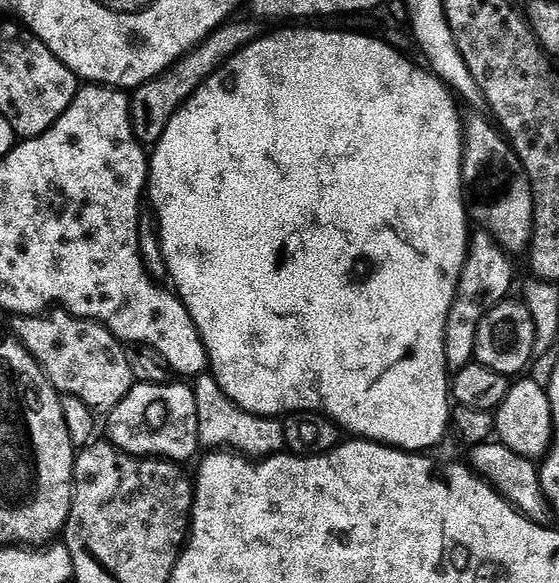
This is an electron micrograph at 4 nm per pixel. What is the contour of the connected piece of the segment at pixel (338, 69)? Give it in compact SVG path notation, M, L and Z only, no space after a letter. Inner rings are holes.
M286 26L286 27L283 27L283 28L286 28L286 29L284 29L284 30L283 30L283 32L274 32L274 33L272 33L272 34L271 34L271 36L266 36L266 35L263 35L263 36L262 36L262 37L261 37L261 38L259 38L259 39L257 39L257 40L255 40L255 41L254 41L254 43L253 43L253 44L249 44L249 46L247 46L247 48L244 48L244 49L242 49L242 51L240 51L240 52L238 52L238 53L237 53L237 54L235 54L235 56L234 56L234 57L233 57L233 58L232 58L232 59L230 59L230 61L229 61L229 62L227 62L227 63L226 63L226 65L225 65L225 66L224 66L224 67L222 67L222 68L220 68L220 69L218 69L218 71L216 71L216 72L213 72L213 74L212 74L212 75L210 75L210 76L209 76L209 78L207 78L207 79L206 79L206 81L204 81L204 82L203 82L203 84L202 84L202 85L200 85L200 87L198 87L198 88L197 88L197 90L195 90L195 91L194 91L194 95L193 95L193 96L191 96L191 97L190 97L190 99L189 99L189 100L187 100L187 101L186 101L186 103L185 103L185 104L183 104L183 105L182 105L182 107L181 107L181 108L179 108L179 109L178 109L178 111L177 111L177 112L175 112L175 114L174 114L174 116L173 116L173 118L171 118L171 119L170 119L170 121L169 121L169 122L168 122L168 126L167 126L167 127L166 127L166 129L165 129L165 130L164 130L164 134L163 134L163 135L162 135L162 137L160 137L160 138L159 138L159 139L158 139L158 143L157 143L157 144L155 144L155 145L153 145L153 148L152 148L152 155L151 155L151 156L150 156L150 157L149 157L149 161L150 161L150 178L149 178L149 181L148 181L148 196L149 196L149 199L151 199L151 198L152 198L152 199L154 199L154 205L152 205L152 211L153 211L153 213L154 213L154 215L155 215L155 216L157 216L157 218L158 218L158 238L159 238L159 240L161 240L161 241L162 241L162 253L163 253L163 254L164 254L164 258L165 258L165 259L166 259L166 271L167 271L167 273L168 273L168 280L169 280L169 283L171 283L171 282L172 282L172 283L174 283L174 285L172 285L172 288L173 288L173 291L174 291L174 292L175 292L175 293L176 293L176 295L177 295L177 297L178 297L178 299L179 299L179 300L181 300L181 302L182 302L182 305L183 305L183 306L185 306L185 308L186 308L186 309L187 309L187 310L188 310L188 314L189 314L189 315L190 315L190 317L191 317L191 318L192 318L192 322L193 322L193 323L194 323L194 325L195 325L195 326L196 326L196 330L197 330L197 331L198 331L198 333L199 333L199 334L200 334L200 338L201 338L201 339L202 339L202 341L203 341L203 342L204 342L204 346L205 346L205 347L206 347L206 359L207 359L207 361L208 361L208 368L209 368L209 371L210 371L210 372L211 372L211 373L212 373L212 375L213 375L213 376L214 376L214 377L215 377L215 378L216 378L216 382L217 382L217 383L218 383L218 384L219 384L219 386L221 386L221 387L222 387L222 389L223 389L223 390L224 390L224 394L228 394L228 398L232 398L232 402L236 402L236 406L240 406L240 407L241 407L241 408L242 408L242 409L244 409L244 411L245 411L245 412L251 412L251 413L252 413L252 414L256 414L256 415L257 415L257 416L272 416L272 417L275 417L275 418L285 418L285 417L287 417L287 416L289 416L289 415L290 415L290 413L292 413L292 412L321 412L321 413L322 413L322 415L324 415L324 416L329 416L329 417L330 417L330 419L331 419L331 420L333 420L333 421L334 421L334 423L335 423L335 424L337 424L337 425L338 425L338 427L339 427L339 429L342 429L342 430L345 430L345 431L346 431L346 428L347 428L347 430L348 430L348 431L350 431L350 433L349 433L349 435L350 435L350 436L351 436L351 437L354 437L354 438L361 438L361 439L363 439L363 440L373 440L373 441L375 441L375 442L377 442L377 443L380 443L380 444L385 444L385 445L387 445L387 446L389 446L389 447L392 447L392 448L400 448L400 449L403 449L403 450L405 450L405 451L408 451L408 452L413 452L413 453L415 453L415 454L418 454L418 453L421 453L421 452L422 452L422 451L423 451L423 450L430 450L430 449L426 449L426 448L430 448L430 447L432 447L432 446L433 446L433 444L438 444L438 443L440 443L440 442L441 442L441 440L442 440L442 439L444 439L444 438L445 438L445 436L446 436L446 432L447 432L447 436L448 436L448 429L449 429L449 428L450 428L450 427L451 427L451 424L452 424L452 376L451 376L451 373L450 373L450 372L449 372L449 371L448 371L448 372L447 372L447 373L446 373L446 360L447 360L447 362L448 362L448 363L450 363L450 364L451 364L451 366L452 366L452 367L451 367L451 369L454 369L454 370L457 370L457 369L460 369L460 368L463 368L463 366L464 366L464 365L465 365L465 364L468 364L468 363L471 363L471 361L473 361L473 360L474 360L474 351L475 351L475 350L476 350L476 334L477 334L477 333L478 333L478 327L479 327L479 326L480 326L480 322L481 322L481 321L482 321L482 320L483 320L483 318L484 318L484 317L486 317L486 315L485 315L485 314L483 314L483 313L482 313L482 308L486 308L486 304L493 304L493 305L494 305L494 307L496 307L496 306L497 306L497 304L496 304L496 303L494 303L494 300L497 300L497 301L498 301L498 303L502 303L502 302L501 302L501 300L500 300L500 299L498 299L498 296L501 296L501 298L503 298L503 299L504 299L504 300L505 300L505 299L507 299L507 297L509 297L509 296L510 296L510 295L511 295L511 292L510 292L510 283L512 283L512 282L513 282L513 280L514 280L514 268L513 268L513 266L512 266L512 265L510 265L510 263L512 263L512 260L511 260L511 257L510 257L510 256L509 256L509 255L507 255L507 253L505 253L505 252L503 252L503 251L502 251L502 247L500 247L500 245L498 245L498 243L496 243L496 242L495 242L495 240L494 240L494 239L493 239L493 238L491 238L491 237L490 237L490 236L489 236L489 235L488 235L488 234L487 234L487 233L485 233L485 232L483 232L483 231L481 231L481 230L478 230L478 231L475 231L475 233L476 233L476 234L475 234L475 236L474 236L474 241L472 241L472 242L471 242L471 244L470 244L470 228L471 228L471 229L472 229L472 224L471 224L471 221L470 221L470 220L469 220L469 219L468 219L468 200L467 200L467 197L466 197L466 196L465 196L465 195L464 195L464 185L463 185L463 183L462 183L462 150L463 150L463 147L464 147L464 123L463 123L463 124L462 124L462 116L461 116L461 114L460 114L460 113L458 113L458 106L459 106L459 107L460 107L460 104L459 104L459 101L458 101L458 100L457 100L457 99L456 99L456 96L455 96L455 93L454 93L454 92L453 92L453 91L451 91L451 90L450 90L450 88L448 88L448 87L447 87L447 84L446 84L446 83L445 83L445 82L444 82L444 81L442 81L442 80L440 80L440 79L438 79L438 77L437 77L437 76L435 76L435 75L434 75L434 73L433 73L433 72L432 72L432 71L430 71L430 70L427 70L427 69L426 69L426 68L425 68L425 67L422 67L422 68L423 68L423 69L422 69L422 68L417 68L417 66L416 66L416 65L414 65L414 64L413 64L413 62L412 62L412 61L410 61L410 60L405 60L405 58L406 58L406 56L405 56L405 55L403 55L403 53L402 53L402 52L401 52L401 51L398 51L398 50L397 50L397 49L395 49L395 48L391 48L391 47L390 47L390 45L389 45L389 44L388 44L388 43L387 43L387 41L386 41L386 40L385 40L385 39L382 39L382 38L380 38L380 40L373 40L373 38L372 38L372 37L370 37L370 36L361 36L361 34L360 34L360 33L358 33L358 32L329 32L329 30L328 30L328 29L326 29L326 28L306 28L306 27L310 27L310 26ZM458 288L459 288L459 290L460 290L460 291L462 291L462 292L463 292L463 294L464 294L464 295L466 295L466 296L462 296L462 297L460 297L460 298L459 298L459 300L458 300L458 301L456 301L456 302L455 302L455 304L454 304L454 295L456 295L456 294L457 294L457 292L458 292Z

